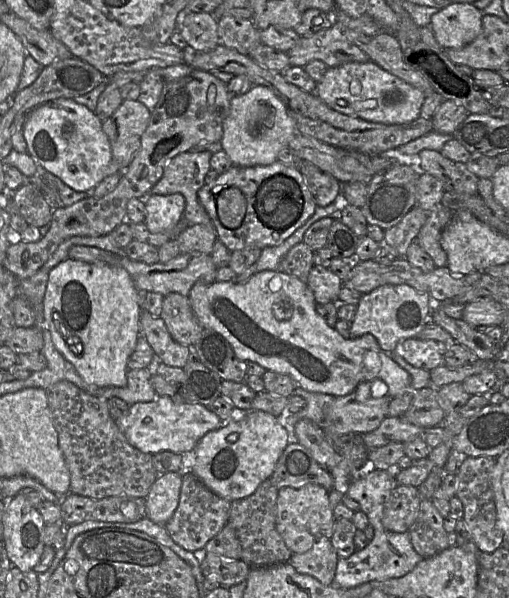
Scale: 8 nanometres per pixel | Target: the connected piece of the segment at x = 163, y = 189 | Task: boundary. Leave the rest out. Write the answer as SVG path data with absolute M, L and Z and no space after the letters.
M184 152L165 165L161 179L149 194L181 194L185 198L183 221L187 225L212 226L211 219L198 198L198 191L205 185L212 153Z

